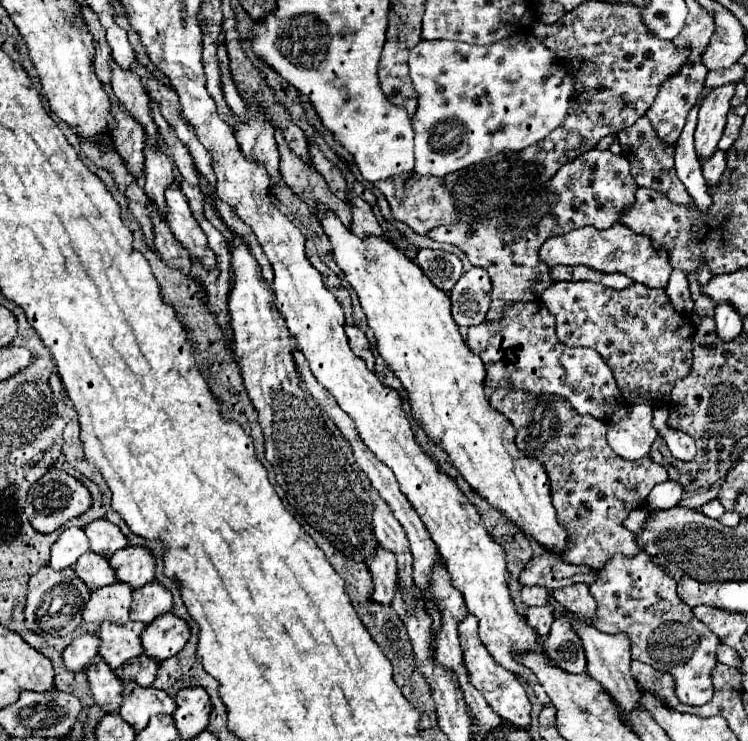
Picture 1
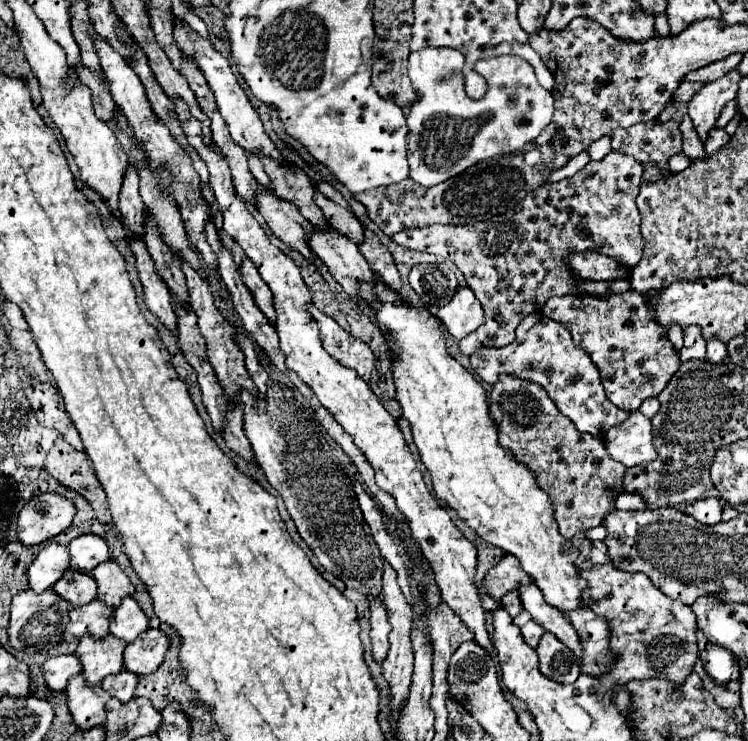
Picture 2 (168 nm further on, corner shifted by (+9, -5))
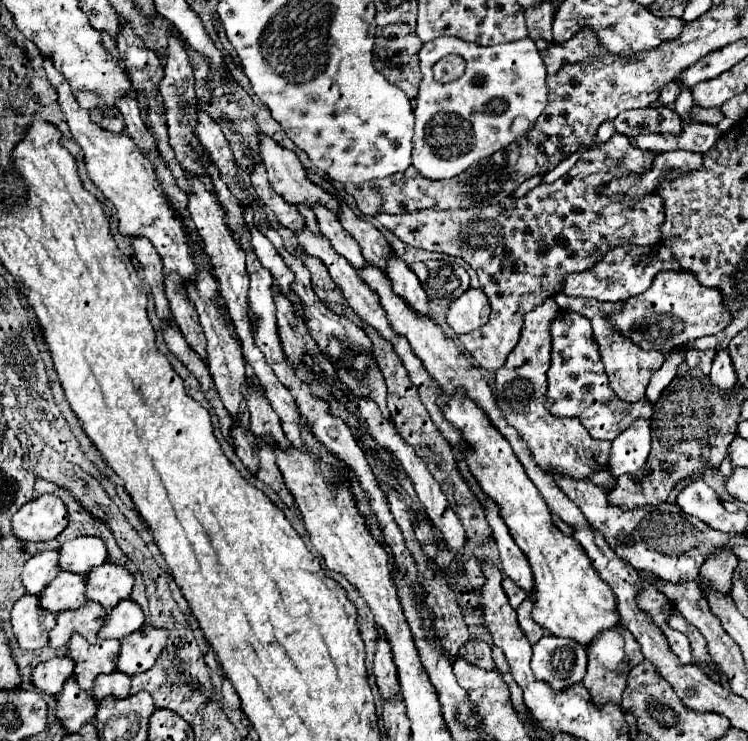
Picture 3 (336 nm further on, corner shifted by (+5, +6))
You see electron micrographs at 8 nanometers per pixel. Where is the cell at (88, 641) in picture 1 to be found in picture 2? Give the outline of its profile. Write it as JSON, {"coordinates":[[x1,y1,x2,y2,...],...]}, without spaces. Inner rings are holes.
{"coordinates":[[75,653,49,657,43,663,43,675,45,675,47,687,53,691,63,691,67,687,69,679,77,673,81,673,81,661]]}

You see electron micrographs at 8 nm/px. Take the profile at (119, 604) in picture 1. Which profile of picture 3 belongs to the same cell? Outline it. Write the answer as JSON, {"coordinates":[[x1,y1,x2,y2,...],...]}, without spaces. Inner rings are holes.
{"coordinates":[[91,602,83,604,75,612,61,612,57,616,55,628,49,632,49,646,51,648,61,648,63,644,69,642,73,632,83,634,83,638,89,644,95,644,97,642,97,632,101,628,103,620,105,620,103,608,99,608,97,604,91,604]]}

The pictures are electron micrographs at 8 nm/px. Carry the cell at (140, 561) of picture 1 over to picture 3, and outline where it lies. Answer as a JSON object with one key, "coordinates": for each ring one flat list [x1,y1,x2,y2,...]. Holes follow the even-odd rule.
{"coordinates":[[101,564,87,574,85,598,101,604,105,610,115,608,121,600,127,600,133,588,133,574,117,564]]}

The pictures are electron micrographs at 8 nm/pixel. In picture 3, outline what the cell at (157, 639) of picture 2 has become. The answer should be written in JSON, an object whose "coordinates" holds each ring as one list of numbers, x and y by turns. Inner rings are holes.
{"coordinates":[[151,626,139,628,139,632,133,632,131,636,123,638,115,670,129,676,149,670,159,658,159,652,165,648,165,644,167,632,161,632]]}

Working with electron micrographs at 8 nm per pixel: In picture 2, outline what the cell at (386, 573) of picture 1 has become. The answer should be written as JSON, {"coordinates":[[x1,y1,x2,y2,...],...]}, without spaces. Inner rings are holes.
{"coordinates":[[371,597,371,641,373,641,373,657,383,661,389,651,389,611,381,597]]}

